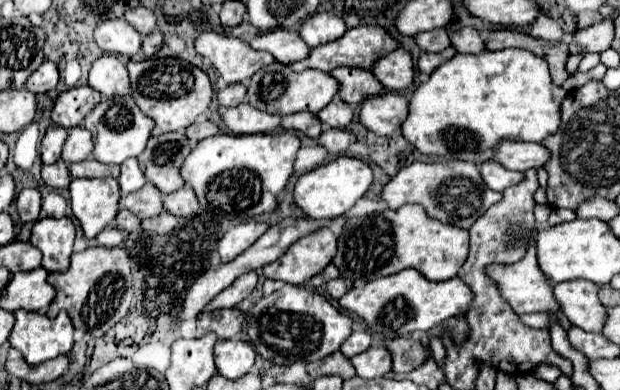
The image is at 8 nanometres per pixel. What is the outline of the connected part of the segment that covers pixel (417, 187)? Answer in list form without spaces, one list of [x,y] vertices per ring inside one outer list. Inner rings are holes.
[[[451,161],[451,163],[411,163],[403,167],[385,187],[383,187],[383,199],[389,203],[391,209],[399,209],[405,203],[421,203],[429,217],[439,219],[441,223],[449,223],[461,229],[469,229],[477,217],[489,209],[489,205],[495,205],[501,201],[501,193],[491,191],[475,163],[465,161]]]

